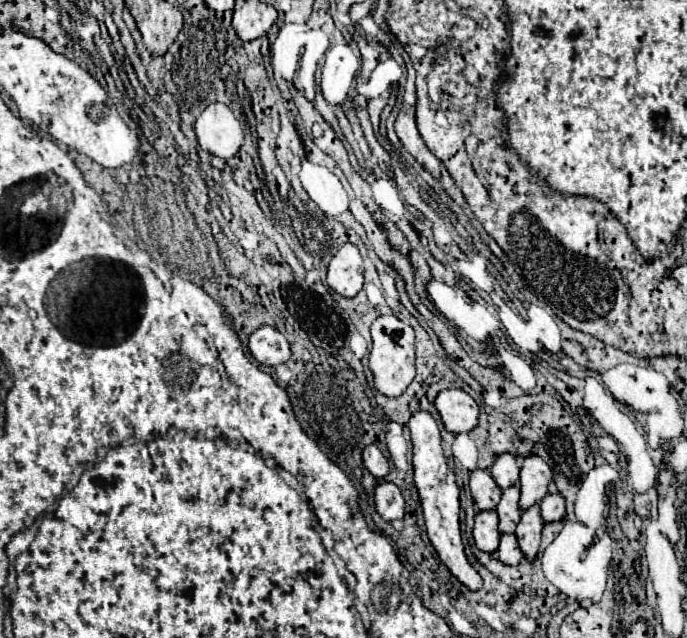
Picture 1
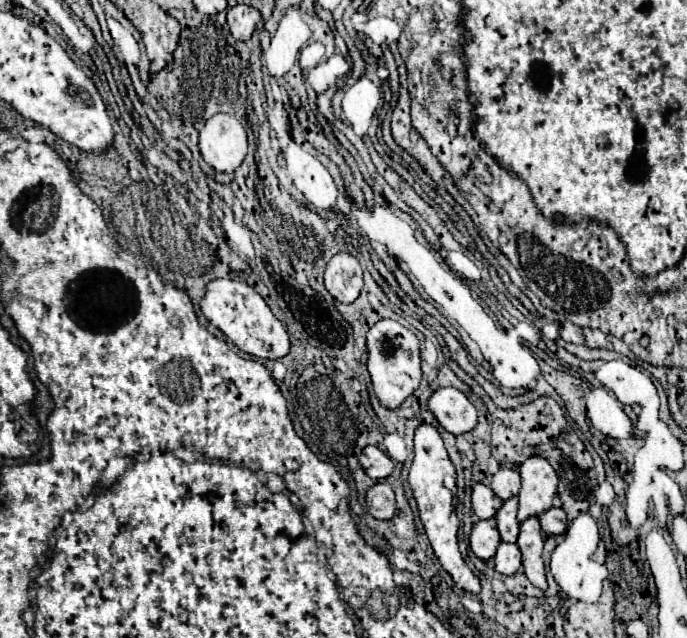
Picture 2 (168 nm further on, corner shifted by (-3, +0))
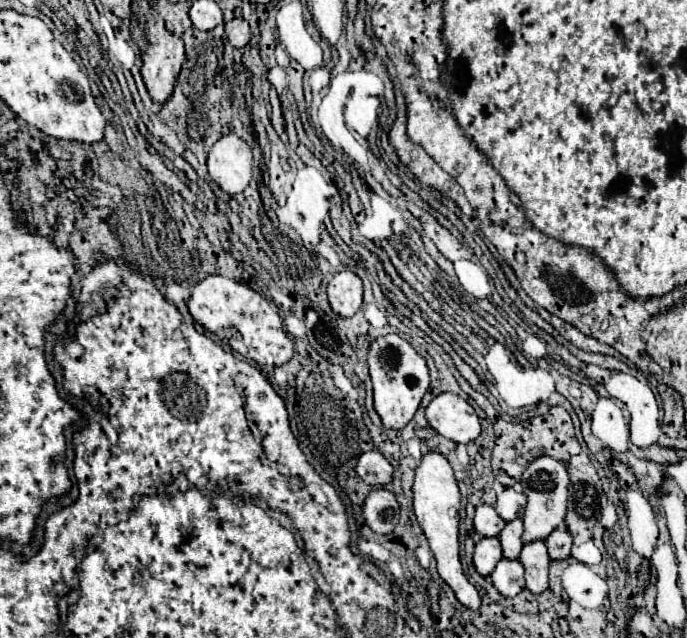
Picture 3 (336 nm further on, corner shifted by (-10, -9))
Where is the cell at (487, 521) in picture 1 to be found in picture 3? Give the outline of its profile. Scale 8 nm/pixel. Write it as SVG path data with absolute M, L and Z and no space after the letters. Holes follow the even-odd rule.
M483 537L481 541L475 543L473 563L477 573L481 573L483 577L491 575L491 571L501 559L503 559L503 551L501 551L501 541L497 537Z

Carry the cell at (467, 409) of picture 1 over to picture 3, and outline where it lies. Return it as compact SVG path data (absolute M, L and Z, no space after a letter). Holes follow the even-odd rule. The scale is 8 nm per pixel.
M453 393L437 395L429 403L425 417L437 433L455 443L467 445L481 433L481 423L475 409L465 399Z

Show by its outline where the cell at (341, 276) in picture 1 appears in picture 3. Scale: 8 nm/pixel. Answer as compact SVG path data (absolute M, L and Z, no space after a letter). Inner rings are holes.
M339 271L329 287L329 303L341 317L353 317L363 303L363 281L353 271Z

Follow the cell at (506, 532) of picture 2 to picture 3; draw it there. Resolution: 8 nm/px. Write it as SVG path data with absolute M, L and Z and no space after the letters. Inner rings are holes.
M521 519L509 521L505 525L505 529L499 533L499 539L501 539L501 545L503 545L503 557L507 557L507 559L519 557L519 553L523 549L521 533L523 533L523 521Z

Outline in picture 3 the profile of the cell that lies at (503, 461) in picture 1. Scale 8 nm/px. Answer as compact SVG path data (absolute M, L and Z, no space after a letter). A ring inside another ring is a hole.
M505 487L503 493L497 495L497 503L495 503L495 511L499 513L501 519L511 521L517 517L523 517L523 509L525 509L525 493L517 491L515 487Z

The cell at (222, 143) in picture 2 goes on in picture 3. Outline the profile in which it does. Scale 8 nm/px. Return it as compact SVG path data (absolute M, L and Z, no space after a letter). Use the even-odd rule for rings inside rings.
M223 135L207 155L209 177L229 195L241 193L251 181L251 147L237 135Z

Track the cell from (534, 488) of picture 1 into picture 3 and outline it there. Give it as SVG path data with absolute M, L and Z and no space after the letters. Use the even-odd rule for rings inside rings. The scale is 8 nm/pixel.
M539 457L535 459L523 473L521 479L523 491L527 495L527 507L525 507L525 515L523 515L523 541L531 543L535 539L545 539L553 529L557 529L563 519L565 519L565 511L567 511L567 491L569 491L569 475L567 469L551 459L551 457Z

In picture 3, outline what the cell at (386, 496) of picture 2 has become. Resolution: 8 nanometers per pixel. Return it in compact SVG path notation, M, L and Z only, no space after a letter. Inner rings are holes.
M377 487L371 489L371 493L367 495L363 505L363 515L367 525L375 533L385 535L391 533L399 521L399 503L391 491Z

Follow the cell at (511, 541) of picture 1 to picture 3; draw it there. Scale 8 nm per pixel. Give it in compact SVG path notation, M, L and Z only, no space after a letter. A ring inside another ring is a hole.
M501 559L497 567L491 573L491 581L497 587L497 591L505 597L515 597L517 593L523 591L525 587L525 577L523 577L523 565L519 559L507 561Z

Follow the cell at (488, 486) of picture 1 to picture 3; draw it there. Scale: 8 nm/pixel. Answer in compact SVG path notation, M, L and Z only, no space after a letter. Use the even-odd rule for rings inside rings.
M485 503L477 507L473 523L475 523L475 531L481 533L483 537L497 537L505 527L505 521L497 515L497 511Z

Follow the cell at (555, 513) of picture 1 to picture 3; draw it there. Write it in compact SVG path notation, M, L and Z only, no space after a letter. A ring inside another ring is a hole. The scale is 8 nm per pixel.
M559 527L559 529L551 531L545 543L549 547L549 557L551 559L565 559L565 557L571 555L573 537L571 537L569 529L565 529L565 527Z

